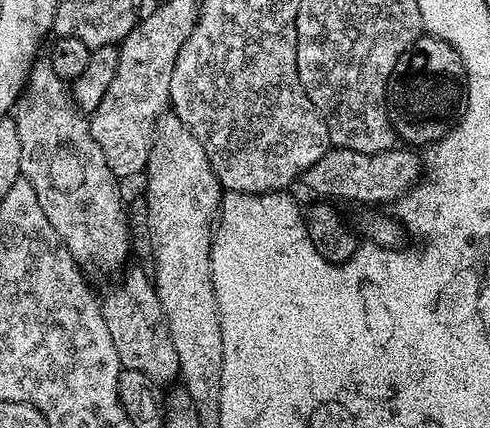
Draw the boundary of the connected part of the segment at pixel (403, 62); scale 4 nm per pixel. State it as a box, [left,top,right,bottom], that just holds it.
[388,36,465,148]

